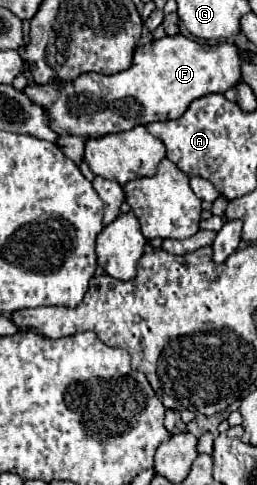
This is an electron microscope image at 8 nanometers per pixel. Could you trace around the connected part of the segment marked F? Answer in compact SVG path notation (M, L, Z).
M175 35L141 45L135 49L133 65L113 77L85 73L69 85L33 85L25 93L35 105L41 105L57 133L101 137L107 133L129 131L137 125L169 121L181 117L187 107L209 93L225 93L239 85L241 49L235 43L203 45L189 37Z

